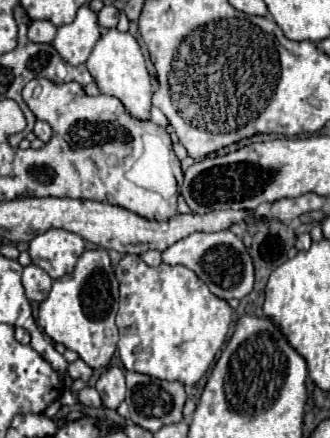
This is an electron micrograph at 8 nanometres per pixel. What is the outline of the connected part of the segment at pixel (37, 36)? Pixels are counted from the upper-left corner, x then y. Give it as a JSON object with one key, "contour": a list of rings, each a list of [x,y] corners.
{"contour":[[[34,20],[28,28],[28,36],[30,42],[52,42],[56,36],[56,28],[48,20]]]}

